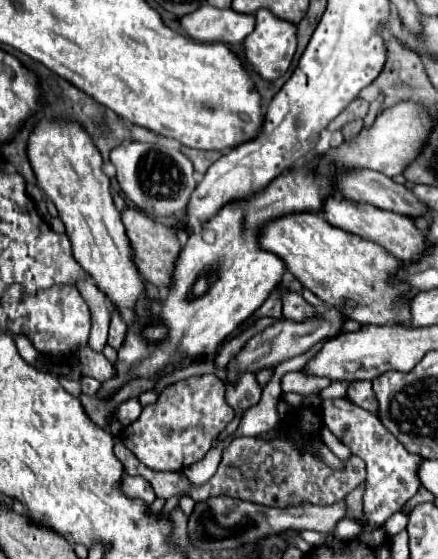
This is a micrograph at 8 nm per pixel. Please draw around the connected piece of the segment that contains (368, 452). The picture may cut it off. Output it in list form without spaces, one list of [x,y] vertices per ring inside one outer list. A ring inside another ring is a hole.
[[[327,399],[321,405],[323,421],[333,431],[333,435],[351,447],[351,453],[361,457],[367,467],[367,479],[365,479],[365,495],[363,495],[363,513],[367,517],[369,525],[381,525],[385,523],[393,513],[397,513],[403,503],[407,503],[419,489],[417,479],[417,467],[421,457],[407,453],[405,447],[391,437],[391,433],[381,425],[375,413],[365,411],[363,407],[355,405],[351,399]]]

